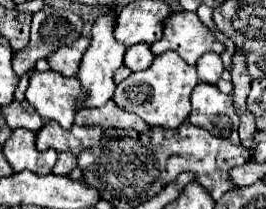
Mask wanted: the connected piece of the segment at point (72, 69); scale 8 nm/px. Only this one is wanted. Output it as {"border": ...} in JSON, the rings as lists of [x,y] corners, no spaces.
{"border":[[[79,36],[79,40],[71,42],[69,46],[61,46],[59,50],[55,50],[55,54],[51,54],[51,58],[47,58],[47,62],[49,62],[51,70],[61,72],[65,76],[75,76],[79,70],[79,62],[87,48],[89,48],[89,38]]]}

